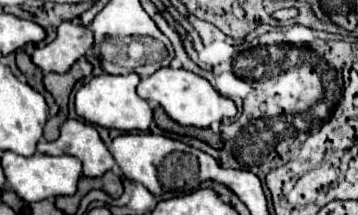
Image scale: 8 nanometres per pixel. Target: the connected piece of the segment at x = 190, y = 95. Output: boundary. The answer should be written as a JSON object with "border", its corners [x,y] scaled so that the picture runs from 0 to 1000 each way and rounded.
{"border":[[[450,316],[433,344],[399,363],[383,400],[383,437],[416,474],[439,474],[455,493],[455,512],[483,549],[489,567],[511,586],[550,586],[550,595],[584,595],[601,567],[617,567],[623,549],[651,549],[662,530],[662,502],[651,465],[617,447],[601,428],[601,409],[561,353],[517,326],[517,316]]]}

